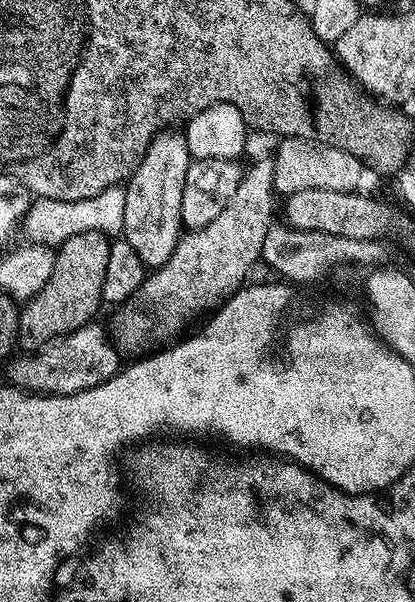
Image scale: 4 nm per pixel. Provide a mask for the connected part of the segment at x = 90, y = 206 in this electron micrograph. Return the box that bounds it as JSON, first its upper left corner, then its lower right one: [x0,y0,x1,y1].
[20,186,124,249]

